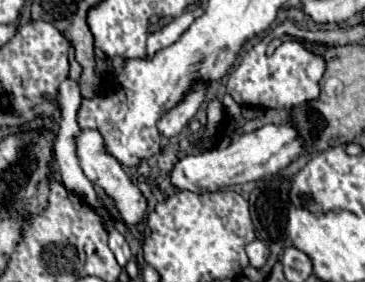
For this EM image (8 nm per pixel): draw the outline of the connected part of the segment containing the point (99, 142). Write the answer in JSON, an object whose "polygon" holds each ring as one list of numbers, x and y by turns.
{"polygon":[[81,130,79,132,79,136,77,136,77,156,79,156,79,164,81,164,81,170,85,172,85,176,95,186,103,188,103,192,113,200,121,220,127,226,137,226,143,220,143,216,147,214,147,198,139,190,137,182,133,182,133,178,121,168,121,164,113,156,107,156,107,152,103,152,103,138,99,136,99,132,95,132,95,130]]}

